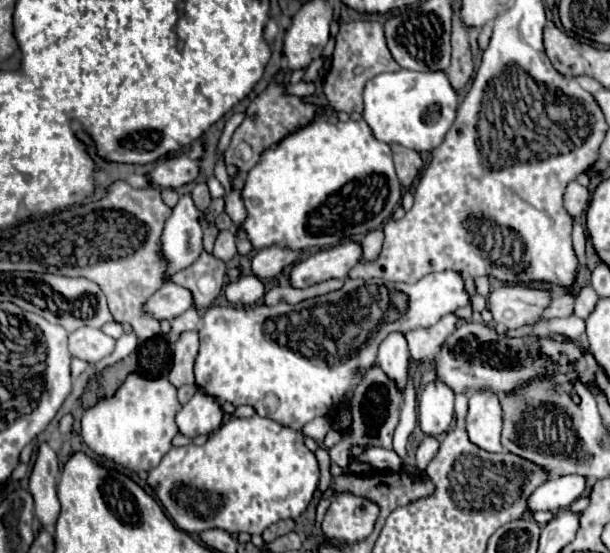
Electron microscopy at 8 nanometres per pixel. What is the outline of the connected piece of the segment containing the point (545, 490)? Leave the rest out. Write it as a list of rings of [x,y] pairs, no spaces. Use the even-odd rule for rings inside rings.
[[[563,475],[545,481],[539,485],[529,497],[527,507],[529,511],[559,511],[569,507],[575,499],[585,493],[585,477],[577,475]]]

